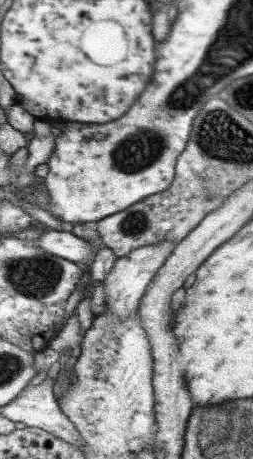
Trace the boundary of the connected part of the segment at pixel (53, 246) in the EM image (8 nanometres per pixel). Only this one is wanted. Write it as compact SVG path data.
M47 229L35 240L48 254L52 254L71 262L91 264L97 250L89 241L78 238L71 232Z

